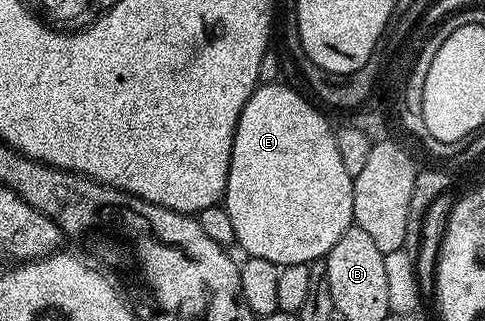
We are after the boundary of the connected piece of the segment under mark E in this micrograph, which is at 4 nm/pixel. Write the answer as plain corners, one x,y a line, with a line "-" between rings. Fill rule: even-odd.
282,83
258,84
251,95
251,99
247,99
247,103
239,115
239,123
237,124
235,139
233,140
233,150
231,151
231,167
227,175
227,187
225,188
225,196
223,198
223,208
227,211
227,215
231,215
231,224
235,226
235,235
237,236
236,244
238,246
241,245
241,249
245,252
245,255
258,257
259,259
267,259
271,263
282,267
286,265
309,265
312,262
322,260
325,254
331,251
331,247
335,247
335,243
339,243
343,231
347,231
349,226
354,224
354,177
349,174
347,167
343,167
343,158
339,155
337,134
334,126
329,126
328,119
325,118
303,94
296,93
289,85
281,84

